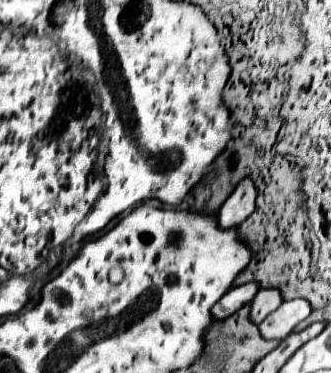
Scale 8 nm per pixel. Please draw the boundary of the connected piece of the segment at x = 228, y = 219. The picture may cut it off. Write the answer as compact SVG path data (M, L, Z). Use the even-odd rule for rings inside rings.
M250 178L238 182L238 186L232 190L228 200L220 208L220 226L230 228L242 224L254 212L256 196L258 196L258 188Z

